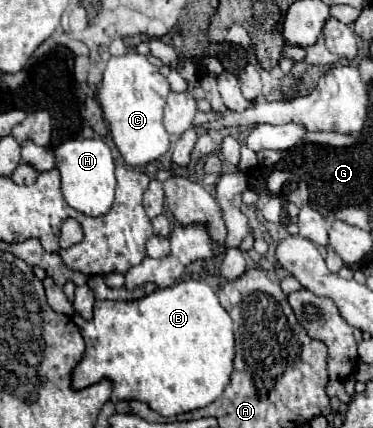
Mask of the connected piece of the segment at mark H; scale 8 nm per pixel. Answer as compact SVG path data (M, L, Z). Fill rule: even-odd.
M75 137L61 143L54 149L55 167L61 173L61 191L65 201L91 217L105 215L113 205L115 193L115 163L111 157L111 149L105 145L101 137L84 139Z

